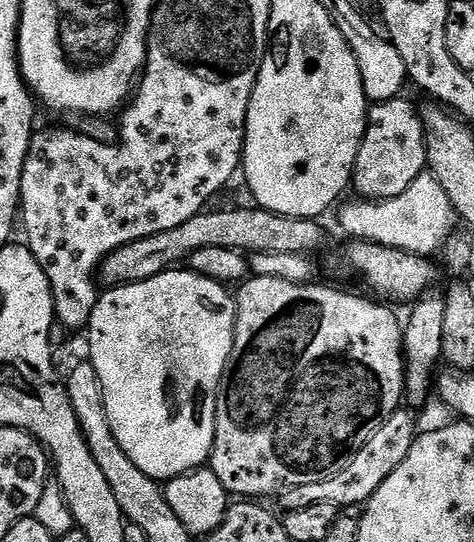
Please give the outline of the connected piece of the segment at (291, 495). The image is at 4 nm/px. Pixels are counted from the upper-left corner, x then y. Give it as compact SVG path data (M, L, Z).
M399 409L396 413L392 413L392 417L388 417L388 421L384 421L384 425L380 425L380 429L376 429L376 433L368 437L360 453L356 453L356 457L352 457L352 461L344 465L340 473L324 481L316 481L312 485L296 485L283 490L280 495L283 508L286 511L295 511L308 509L308 505L327 503L341 509L366 504L374 496L376 489L380 489L380 485L384 485L384 481L388 481L388 477L396 473L397 467L408 457L408 449L412 449L415 439L420 434L420 427L414 424L414 419L409 413L411 414L406 409Z

